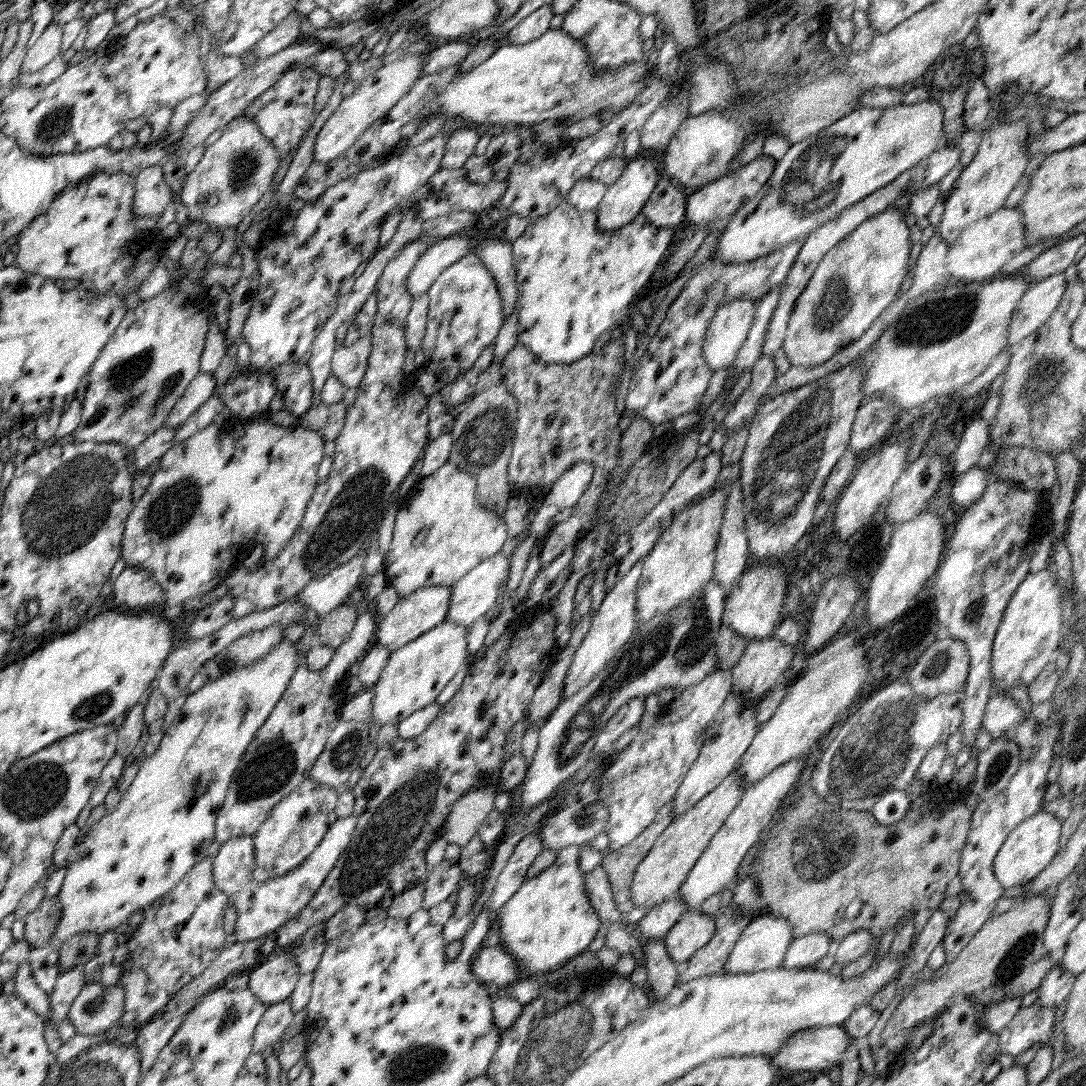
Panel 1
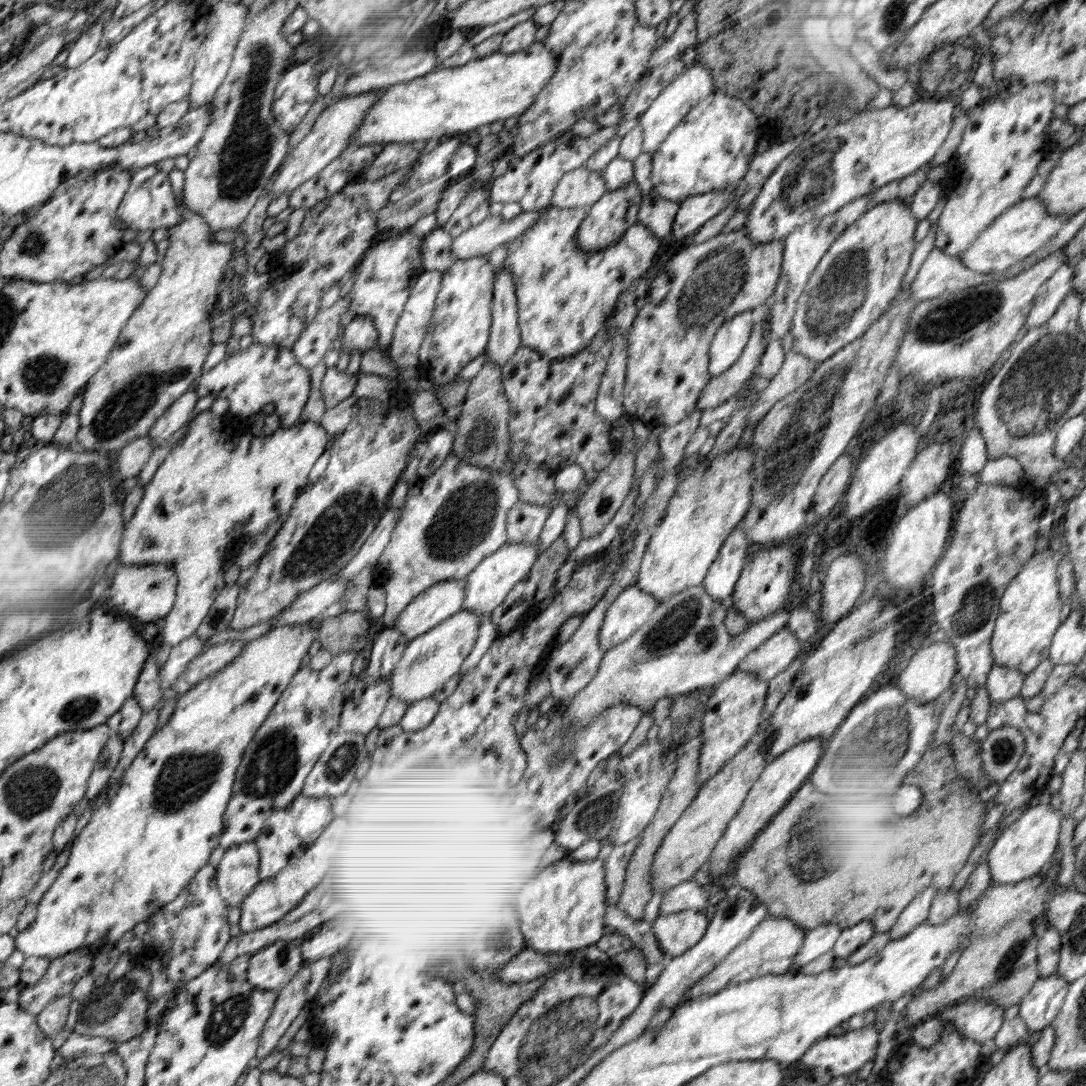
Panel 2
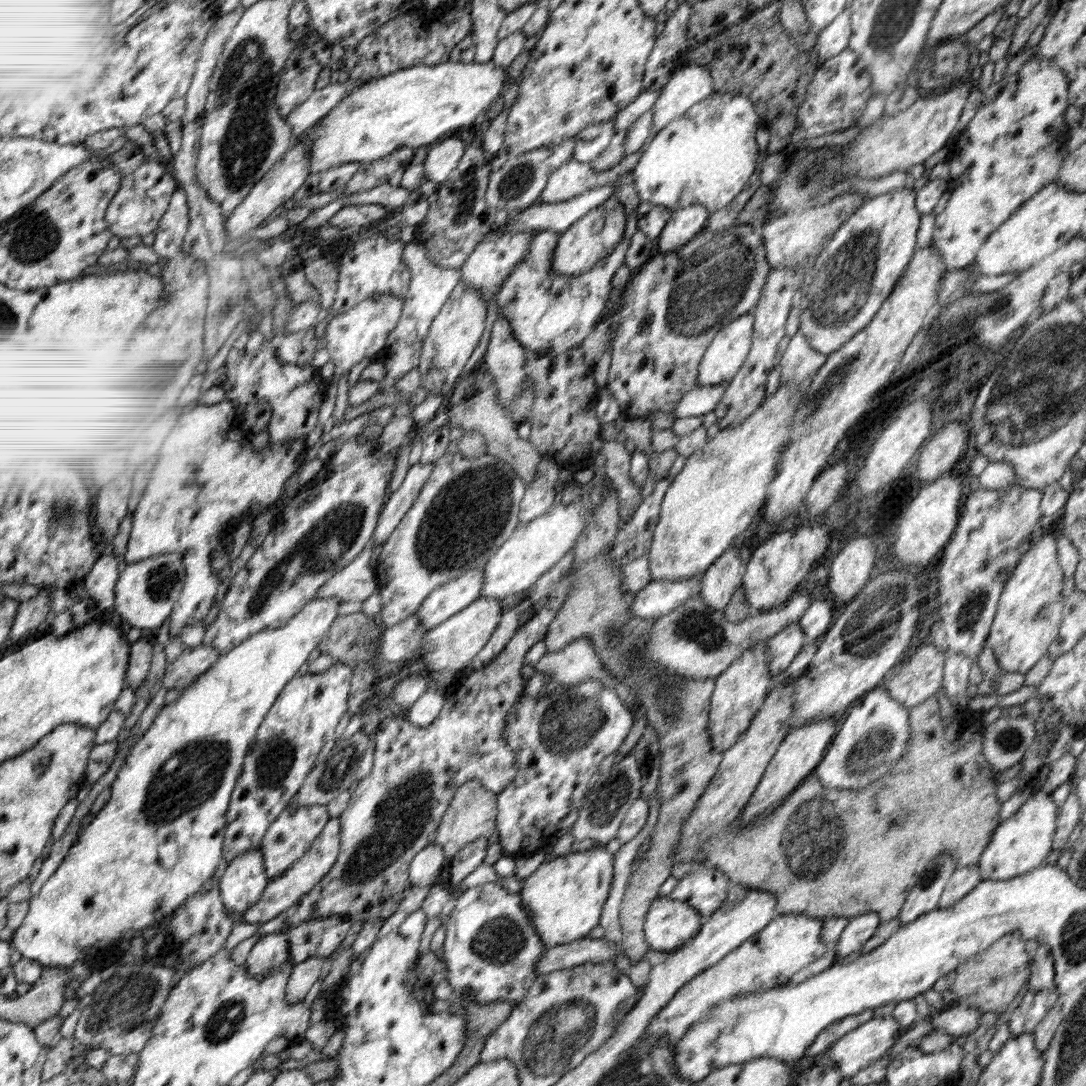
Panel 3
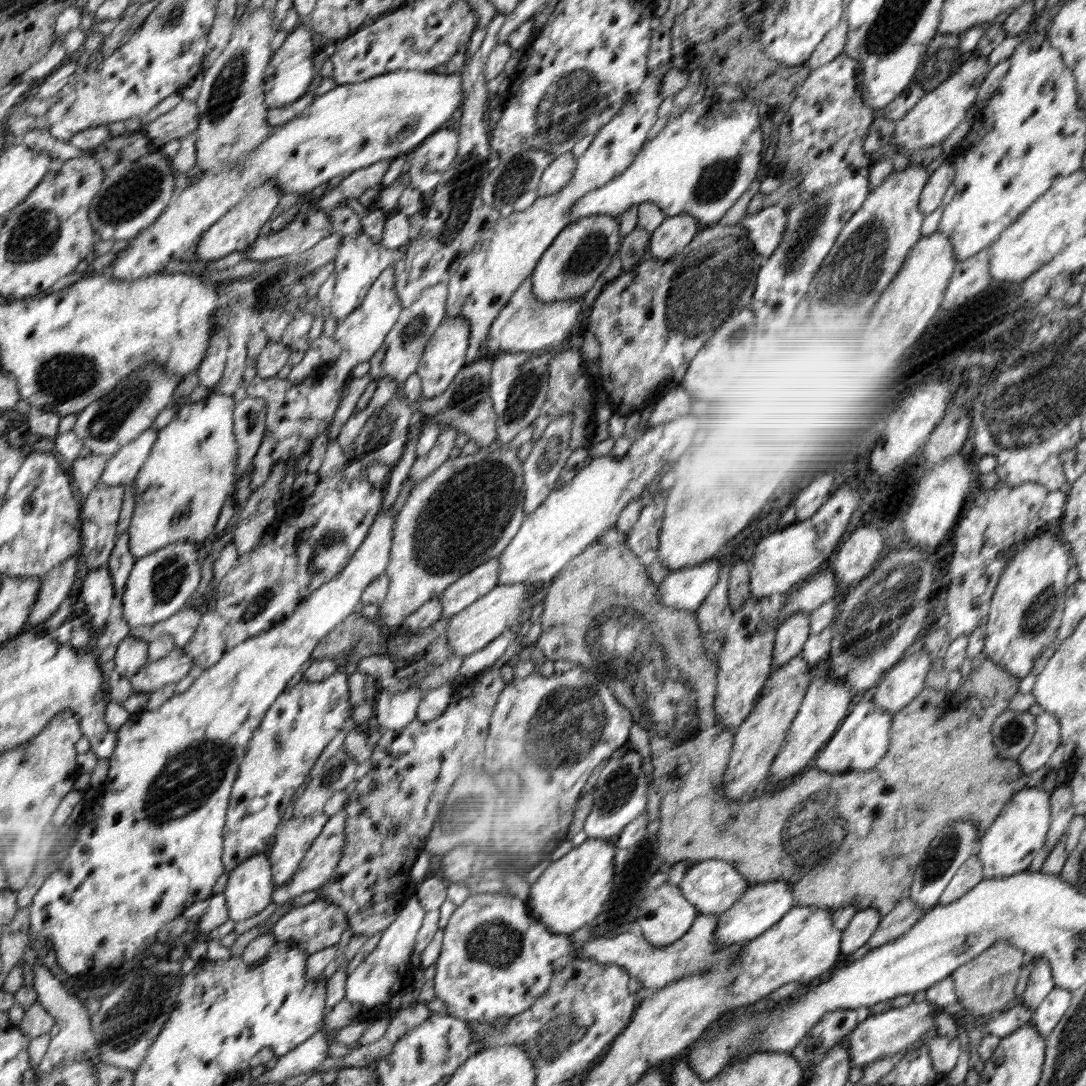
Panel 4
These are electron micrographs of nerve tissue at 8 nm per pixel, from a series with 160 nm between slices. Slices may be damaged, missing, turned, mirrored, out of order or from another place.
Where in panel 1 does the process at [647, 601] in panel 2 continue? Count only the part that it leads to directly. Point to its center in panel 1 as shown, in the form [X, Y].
[615, 625]

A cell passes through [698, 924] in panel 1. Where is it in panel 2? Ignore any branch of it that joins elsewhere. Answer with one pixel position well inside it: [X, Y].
[676, 934]

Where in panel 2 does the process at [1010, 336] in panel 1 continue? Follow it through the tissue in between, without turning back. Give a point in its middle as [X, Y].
[1050, 296]

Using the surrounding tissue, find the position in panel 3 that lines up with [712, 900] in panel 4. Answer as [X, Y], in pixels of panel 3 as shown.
[712, 900]

